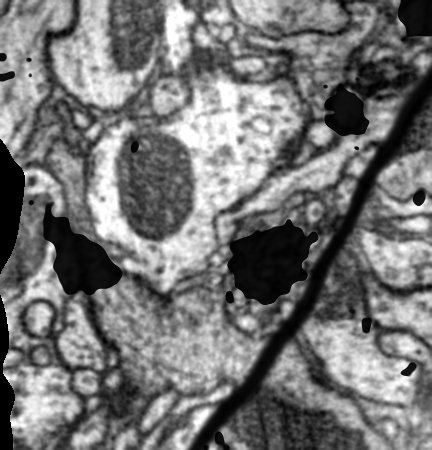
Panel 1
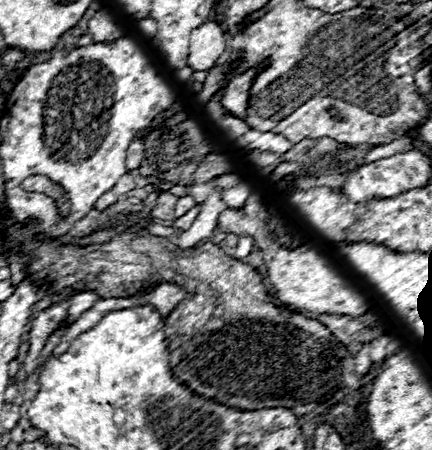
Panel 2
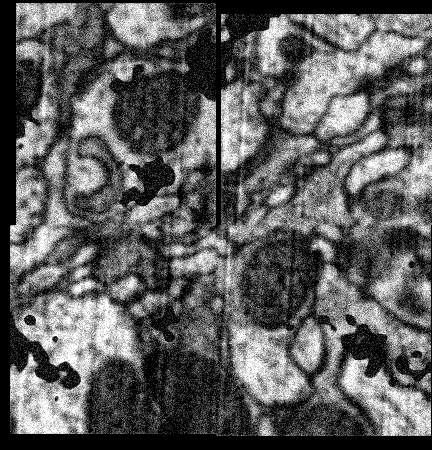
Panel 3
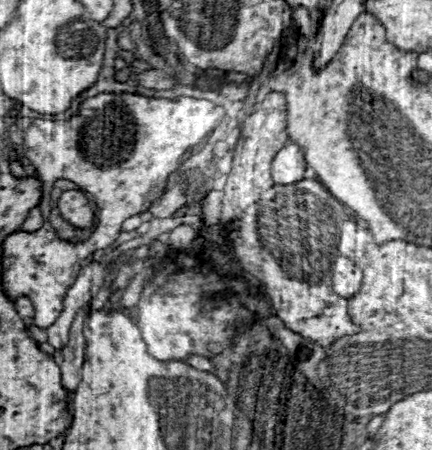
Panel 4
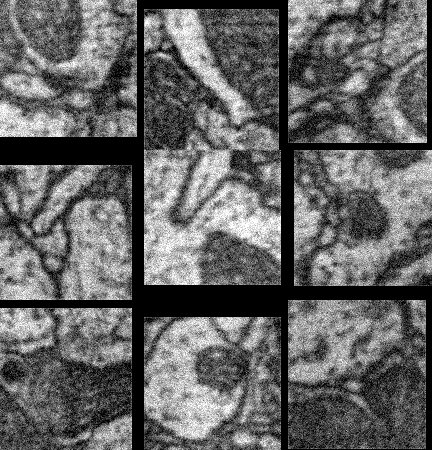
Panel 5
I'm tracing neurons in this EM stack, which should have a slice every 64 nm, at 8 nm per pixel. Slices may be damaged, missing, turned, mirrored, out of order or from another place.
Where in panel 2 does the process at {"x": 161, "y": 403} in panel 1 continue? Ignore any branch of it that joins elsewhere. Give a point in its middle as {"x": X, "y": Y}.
{"x": 86, "y": 300}

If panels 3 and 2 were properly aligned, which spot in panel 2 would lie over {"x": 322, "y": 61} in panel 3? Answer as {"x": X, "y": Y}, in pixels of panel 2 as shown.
{"x": 167, "y": 0}

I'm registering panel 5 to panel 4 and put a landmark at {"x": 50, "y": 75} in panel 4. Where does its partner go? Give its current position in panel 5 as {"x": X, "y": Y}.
{"x": 190, "y": 396}

